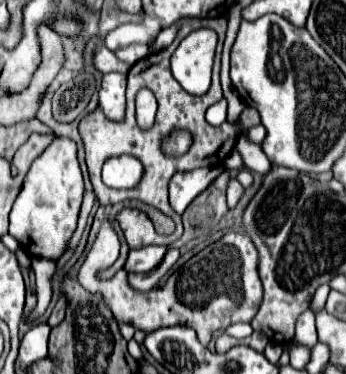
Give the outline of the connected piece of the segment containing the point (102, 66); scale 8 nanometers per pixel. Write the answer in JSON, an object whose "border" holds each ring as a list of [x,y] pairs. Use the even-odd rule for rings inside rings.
{"border":[[[100,46],[96,50],[92,62],[94,62],[94,68],[98,72],[102,72],[102,74],[106,74],[106,72],[122,72],[122,74],[126,74],[126,70],[128,70],[128,64],[118,60],[116,54],[112,50],[108,50],[106,46]]]}

